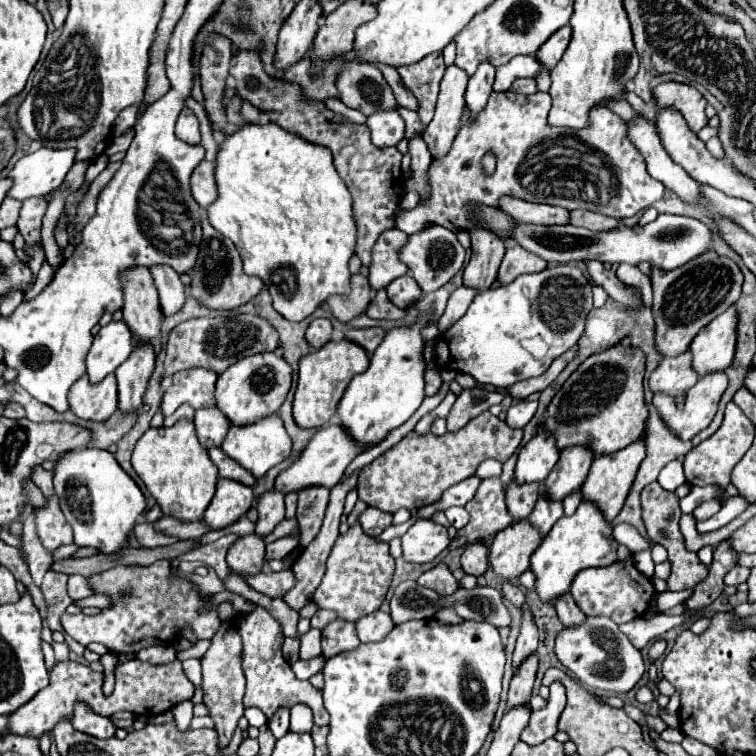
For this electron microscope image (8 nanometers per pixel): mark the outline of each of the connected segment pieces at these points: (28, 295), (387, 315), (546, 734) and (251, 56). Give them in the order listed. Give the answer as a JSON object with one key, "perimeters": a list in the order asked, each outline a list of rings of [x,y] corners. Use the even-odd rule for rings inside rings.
{"perimeters":[[[[46,258],[38,274],[39,279],[36,277],[36,282],[33,288],[25,292],[23,301],[30,301],[33,299],[33,297],[37,296],[50,283],[51,279],[53,279],[54,271]]],[[[379,289],[377,293],[375,293],[375,297],[371,299],[371,303],[369,303],[369,307],[367,307],[367,311],[365,311],[371,319],[401,319],[403,315],[405,315],[405,311],[403,309],[399,309],[399,307],[395,307],[393,303],[391,303],[391,299],[387,297],[387,293],[385,293],[385,289]]],[[[555,681],[551,683],[551,695],[547,701],[547,707],[531,713],[531,721],[527,729],[523,729],[521,739],[527,745],[539,745],[545,739],[553,737],[557,733],[557,721],[559,721],[563,707],[565,707],[565,687],[563,683]]],[[[237,51],[231,61],[231,75],[235,77],[237,93],[241,93],[241,99],[251,101],[253,105],[261,105],[267,113],[273,109],[273,115],[269,113],[269,119],[279,123],[283,129],[301,135],[303,139],[329,147],[335,159],[335,167],[339,177],[345,181],[347,189],[353,195],[353,215],[357,225],[357,255],[363,265],[369,265],[371,261],[371,247],[377,241],[381,231],[387,231],[393,227],[393,215],[399,207],[399,201],[403,197],[403,181],[401,181],[401,153],[397,147],[375,147],[371,143],[371,135],[367,131],[367,125],[357,125],[349,121],[347,117],[341,117],[325,107],[323,101],[307,102],[303,95],[301,85],[293,81],[285,81],[279,77],[271,77],[263,69],[261,55],[257,51]],[[249,77],[257,79],[271,79],[271,89],[255,89],[249,91]]]]}

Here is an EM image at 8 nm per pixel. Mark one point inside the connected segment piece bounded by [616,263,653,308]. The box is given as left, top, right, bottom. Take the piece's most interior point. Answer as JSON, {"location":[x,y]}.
{"location":[630,275]}

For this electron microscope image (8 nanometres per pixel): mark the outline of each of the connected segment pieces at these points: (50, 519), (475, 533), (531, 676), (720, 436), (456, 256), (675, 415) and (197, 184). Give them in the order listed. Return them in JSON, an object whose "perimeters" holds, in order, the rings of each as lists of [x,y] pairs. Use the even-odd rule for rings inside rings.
{"perimeters":[[[[53,497],[47,499],[43,507],[35,509],[35,527],[39,541],[47,551],[55,551],[61,545],[73,543],[73,531],[65,515],[59,509],[59,501]]],[[[499,477],[493,479],[485,479],[479,489],[477,495],[465,505],[465,509],[469,511],[471,519],[465,527],[461,527],[457,531],[457,535],[451,539],[449,543],[449,551],[457,549],[457,547],[465,547],[469,543],[475,541],[483,541],[489,535],[495,535],[497,531],[505,529],[507,525],[511,525],[511,517],[507,515],[507,507],[505,507],[505,491],[501,487]]],[[[529,655],[529,657],[517,667],[517,671],[515,671],[513,679],[511,679],[511,685],[509,685],[507,707],[515,707],[515,705],[529,703],[529,695],[531,695],[531,689],[533,689],[537,665],[539,665],[539,657],[537,657],[537,655]]],[[[727,403],[725,409],[725,419],[723,425],[703,443],[699,443],[697,447],[693,447],[687,455],[685,455],[685,477],[689,485],[707,485],[707,483],[719,483],[719,487],[727,487],[727,483],[731,481],[731,471],[733,467],[741,461],[741,457],[747,453],[747,449],[753,443],[753,431],[755,425],[745,417],[745,413],[733,403]]],[[[427,225],[425,229],[407,237],[407,243],[399,249],[399,259],[403,259],[403,263],[409,267],[411,277],[419,283],[423,293],[431,293],[445,285],[461,269],[465,249],[451,229],[441,225]]],[[[719,371],[719,373],[711,373],[711,375],[701,377],[691,387],[691,391],[687,391],[687,401],[681,411],[675,407],[675,401],[669,395],[653,395],[653,407],[657,409],[661,419],[667,423],[667,427],[677,435],[677,439],[689,441],[693,435],[703,431],[705,427],[709,427],[709,423],[713,421],[715,411],[717,411],[717,403],[719,403],[725,389],[727,389],[727,377]]],[[[201,161],[191,175],[191,193],[201,207],[215,201],[215,165],[211,161]]]]}

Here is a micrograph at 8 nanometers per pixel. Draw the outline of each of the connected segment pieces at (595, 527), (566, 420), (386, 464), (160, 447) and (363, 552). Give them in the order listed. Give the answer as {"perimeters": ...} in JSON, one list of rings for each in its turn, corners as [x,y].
{"perimeters":[[[[583,501],[571,517],[561,517],[547,533],[547,539],[531,555],[531,571],[535,573],[535,591],[543,603],[555,603],[571,589],[575,575],[587,567],[603,567],[617,561],[617,541],[613,539],[611,525],[603,519],[601,511]]],[[[615,345],[585,359],[551,399],[541,429],[551,433],[557,449],[587,445],[597,457],[615,453],[643,435],[647,409],[643,401],[645,355],[635,347]]],[[[489,411],[471,419],[463,429],[435,437],[433,433],[405,435],[395,447],[377,457],[371,465],[359,471],[359,499],[369,507],[377,507],[387,513],[397,509],[421,509],[441,499],[443,491],[451,485],[475,475],[479,463],[485,459],[497,459],[505,463],[523,437],[521,429],[511,429],[505,421]]],[[[181,419],[171,429],[159,427],[145,431],[145,435],[137,441],[133,449],[131,463],[145,483],[147,491],[161,507],[163,515],[171,515],[185,523],[195,523],[203,519],[203,513],[215,495],[219,475],[207,451],[199,445],[195,425],[191,421]]],[[[355,523],[347,533],[337,537],[333,551],[327,559],[325,577],[313,593],[313,601],[321,609],[335,611],[339,619],[355,623],[363,615],[369,615],[381,607],[385,593],[391,587],[393,573],[395,573],[395,559],[389,553],[389,543],[365,535],[361,525]]]]}

